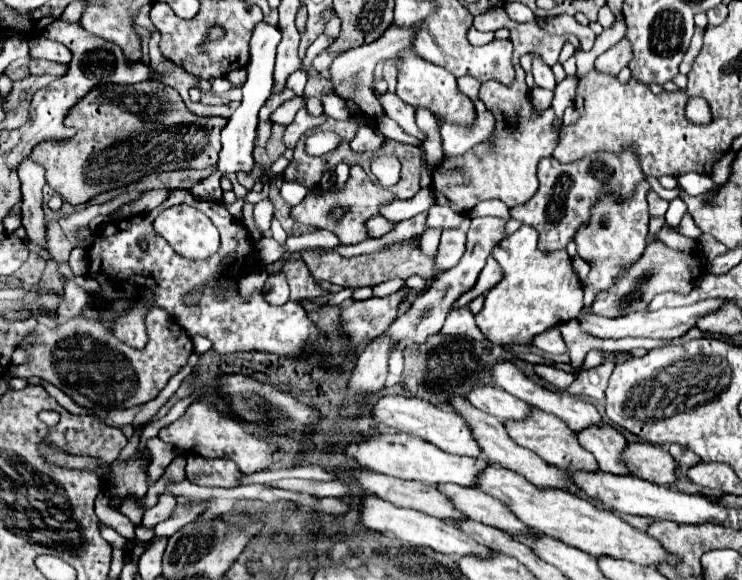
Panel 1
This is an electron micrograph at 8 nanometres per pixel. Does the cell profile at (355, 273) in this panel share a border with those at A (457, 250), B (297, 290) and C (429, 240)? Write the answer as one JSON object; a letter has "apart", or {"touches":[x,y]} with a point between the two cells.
{"A":{"touches":[433,264]},"B":{"touches":[309,269]},"C":{"touches":[421,249]}}

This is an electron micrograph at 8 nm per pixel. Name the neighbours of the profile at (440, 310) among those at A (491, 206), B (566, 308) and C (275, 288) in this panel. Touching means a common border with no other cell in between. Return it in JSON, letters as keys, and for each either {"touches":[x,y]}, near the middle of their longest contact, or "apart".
{"A":{"touches":[489,215]},"B":{"touches":[497,243]},"C":"apart"}

